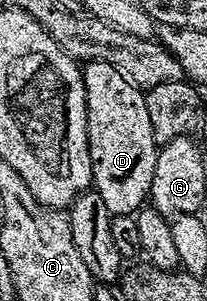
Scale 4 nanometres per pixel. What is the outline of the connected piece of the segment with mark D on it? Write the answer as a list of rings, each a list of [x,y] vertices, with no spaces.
[[[103,61],[84,64],[87,101],[87,141],[91,153],[92,190],[103,197],[107,209],[115,215],[132,215],[149,198],[151,177],[159,144],[151,129],[145,92],[136,87],[118,67]]]

